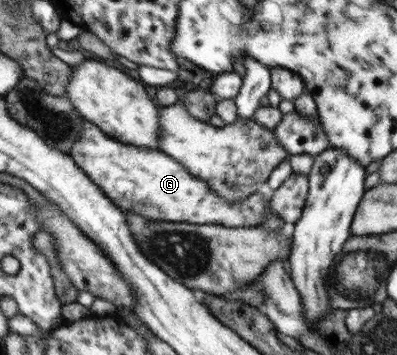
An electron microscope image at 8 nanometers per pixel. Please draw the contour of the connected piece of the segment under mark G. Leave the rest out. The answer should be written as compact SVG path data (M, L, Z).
M83 120L81 135L68 154L116 206L151 221L217 223L228 228L246 228L260 226L268 212L268 194L263 189L245 199L228 202L161 150L118 141L88 120Z

